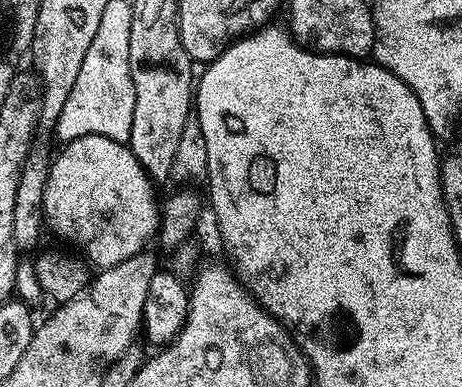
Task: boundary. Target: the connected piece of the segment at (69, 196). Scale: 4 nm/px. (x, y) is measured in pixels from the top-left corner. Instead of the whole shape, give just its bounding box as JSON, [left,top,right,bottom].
[43,134,160,270]

